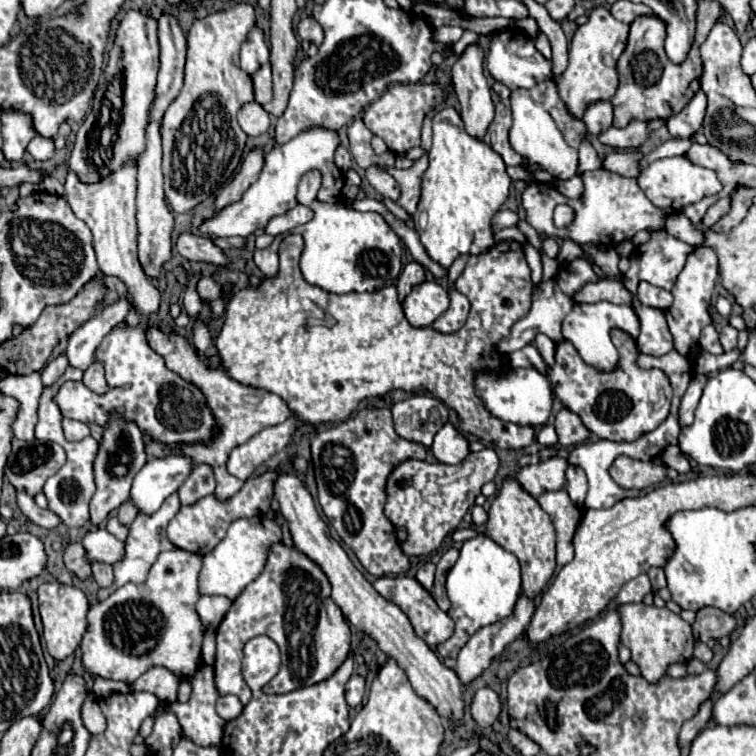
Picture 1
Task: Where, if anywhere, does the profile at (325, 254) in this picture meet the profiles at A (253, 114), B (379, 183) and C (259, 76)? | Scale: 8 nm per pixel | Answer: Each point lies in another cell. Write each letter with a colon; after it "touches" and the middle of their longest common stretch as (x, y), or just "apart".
A: apart
B: apart
C: apart

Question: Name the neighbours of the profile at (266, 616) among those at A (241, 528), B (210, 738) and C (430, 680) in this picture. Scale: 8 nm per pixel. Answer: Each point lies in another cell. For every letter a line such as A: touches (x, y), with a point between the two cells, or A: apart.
A: touches (260, 573)
B: touches (214, 681)
C: touches (328, 582)

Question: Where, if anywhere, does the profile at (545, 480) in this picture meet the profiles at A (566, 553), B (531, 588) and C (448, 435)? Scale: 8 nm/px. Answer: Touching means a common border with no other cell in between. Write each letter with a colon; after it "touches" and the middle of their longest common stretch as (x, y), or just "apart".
A: touches (549, 490)
B: touches (524, 489)
C: apart

